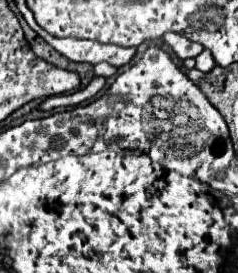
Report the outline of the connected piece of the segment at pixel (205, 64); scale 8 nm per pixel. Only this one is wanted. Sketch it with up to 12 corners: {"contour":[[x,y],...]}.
{"contour":[[203,50],[195,58],[195,68],[209,72],[215,68],[209,50]]}

